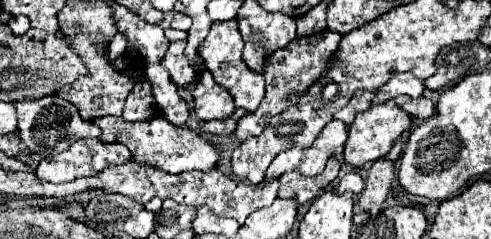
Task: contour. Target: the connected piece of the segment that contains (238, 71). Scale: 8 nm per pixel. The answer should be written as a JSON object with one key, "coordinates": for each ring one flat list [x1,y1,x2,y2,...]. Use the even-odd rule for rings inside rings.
{"coordinates":[[234,20,212,22,206,40,200,44,200,56,204,58,204,64,210,70,210,74,214,76,214,80,220,86,228,88,228,92,234,98,234,106,244,108,246,112,254,112,264,98,264,78,260,72,246,66,246,62,242,60,242,48,244,48,244,40,242,40]]}

